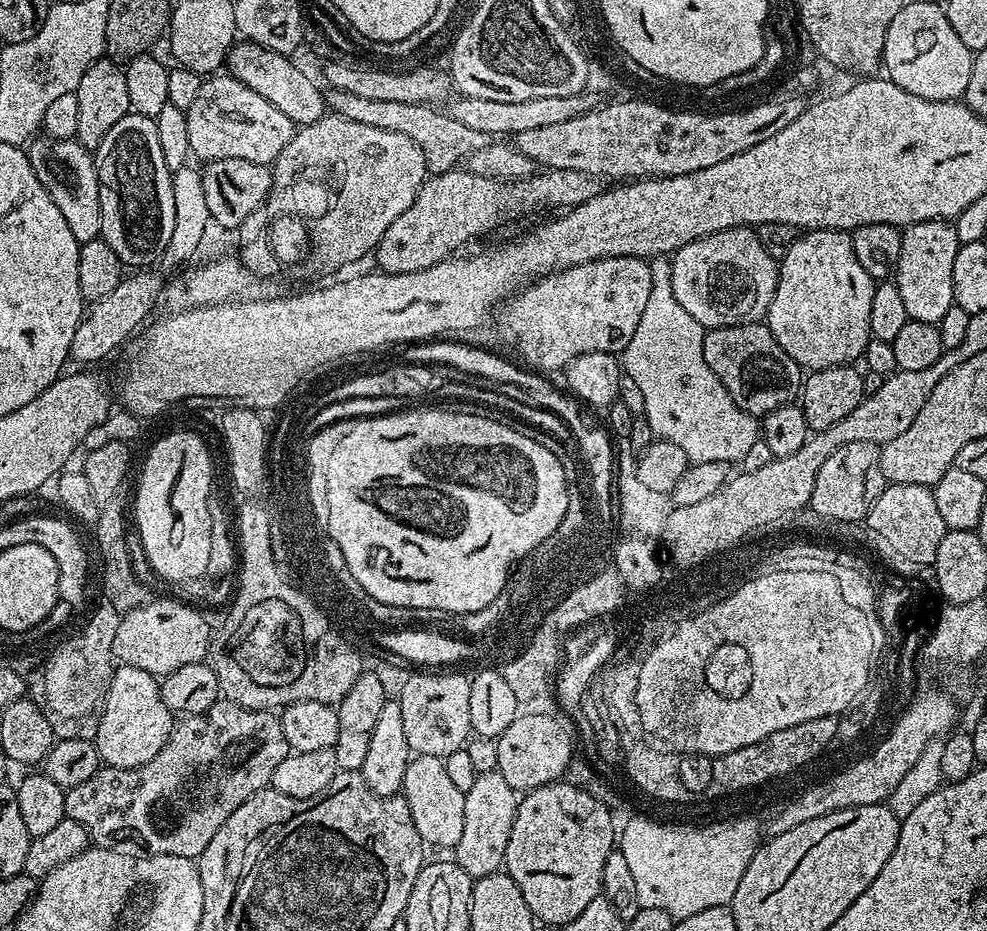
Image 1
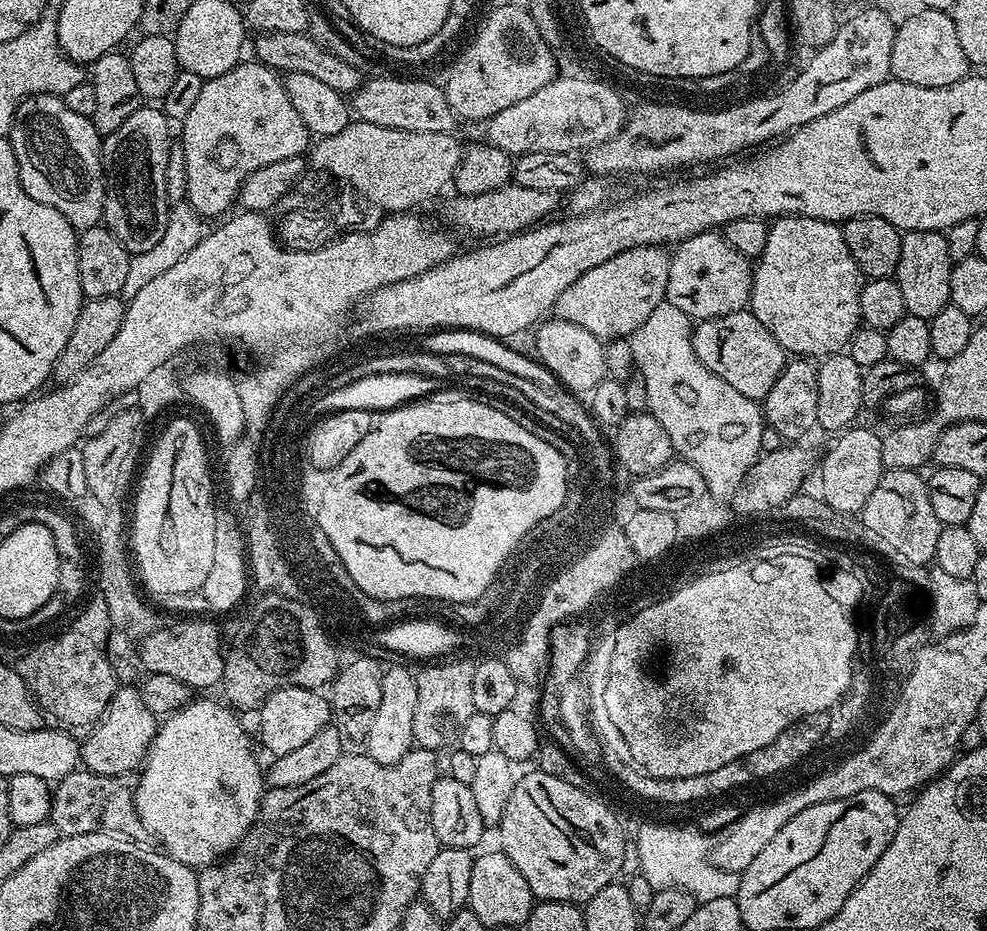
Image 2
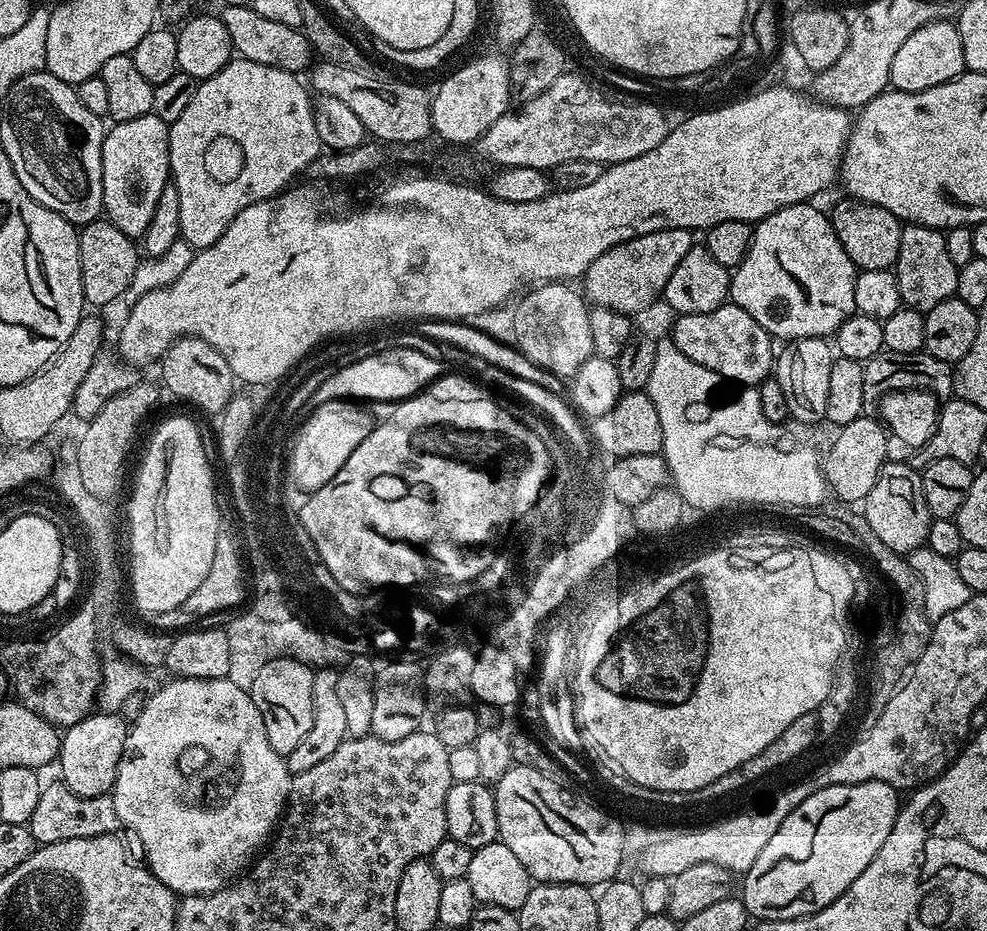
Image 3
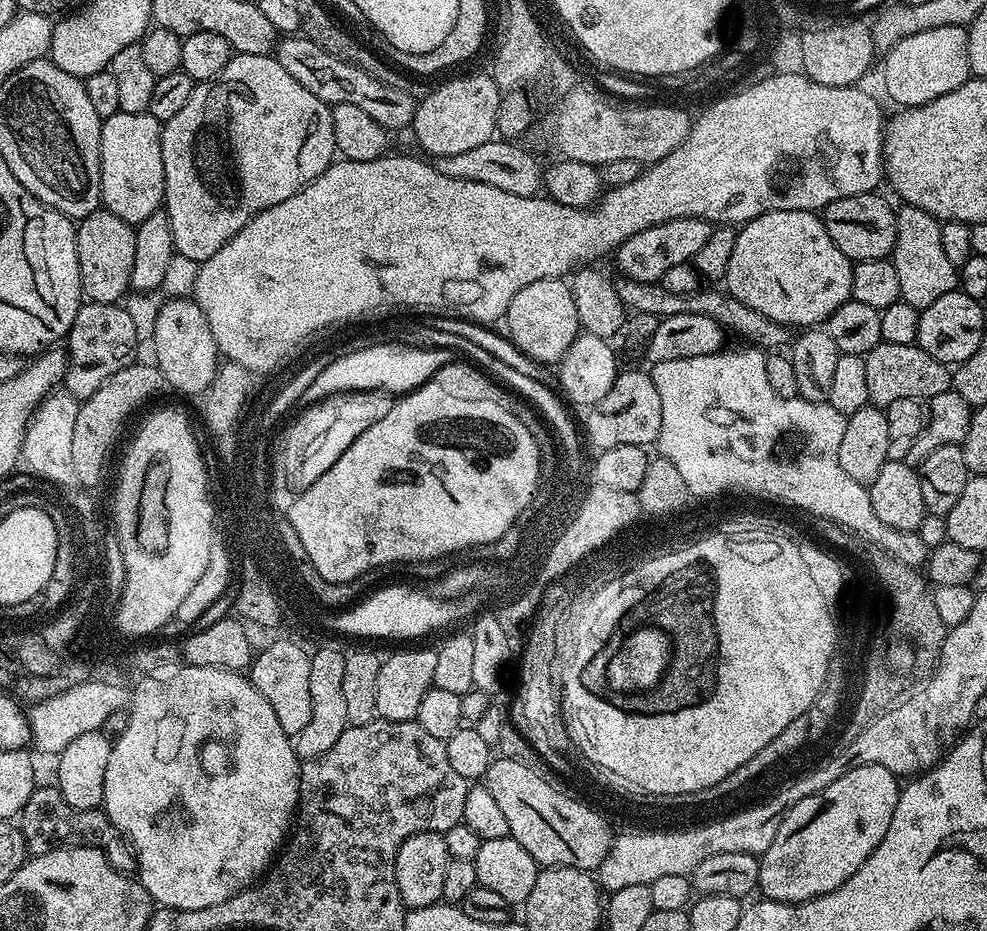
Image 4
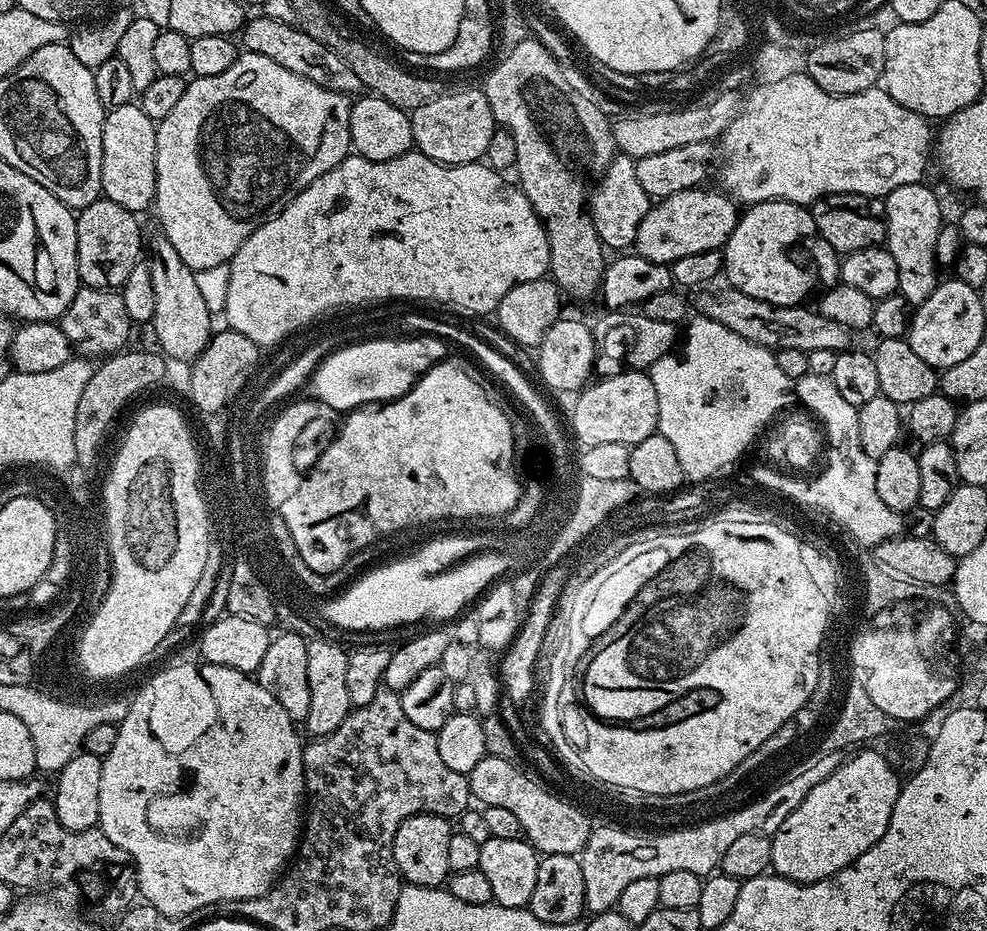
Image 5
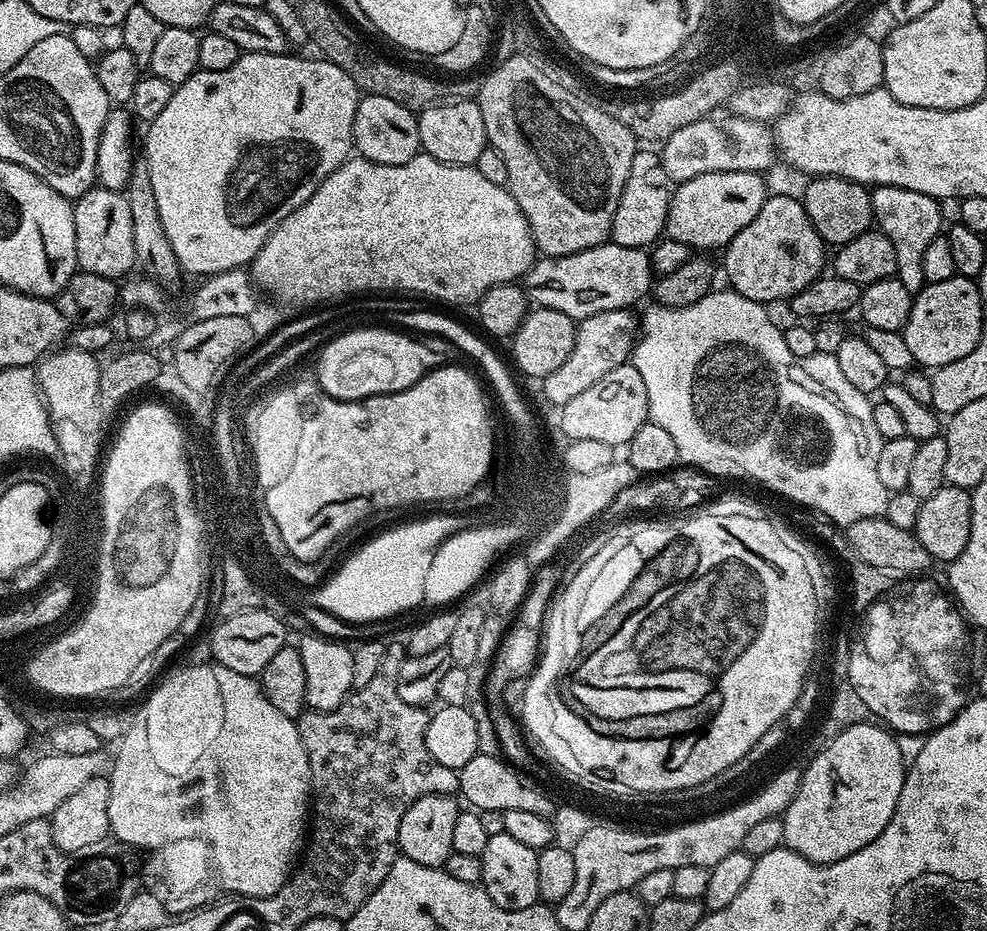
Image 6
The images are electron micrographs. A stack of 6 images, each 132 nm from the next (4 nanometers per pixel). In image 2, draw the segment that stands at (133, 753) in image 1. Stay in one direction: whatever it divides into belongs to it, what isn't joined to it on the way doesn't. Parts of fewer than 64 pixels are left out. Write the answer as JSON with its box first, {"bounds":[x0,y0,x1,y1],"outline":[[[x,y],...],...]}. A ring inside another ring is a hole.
{"bounds":[80,687,158,778],"outline":[[[117,687],[100,720],[83,737],[80,749],[80,759],[83,767],[94,774],[117,778],[127,777],[124,776],[127,772],[134,771],[133,773],[135,773],[143,765],[152,739],[156,736],[157,727],[158,717],[150,714],[150,710],[146,710],[146,702],[142,702],[139,687]]]}

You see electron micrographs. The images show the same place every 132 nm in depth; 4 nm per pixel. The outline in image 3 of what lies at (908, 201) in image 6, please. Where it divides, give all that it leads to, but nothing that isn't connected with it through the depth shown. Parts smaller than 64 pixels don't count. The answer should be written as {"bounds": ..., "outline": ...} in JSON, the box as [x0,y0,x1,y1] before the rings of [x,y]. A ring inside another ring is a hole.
{"bounds":[894,224,960,314],"outline":[[[904,224],[902,227],[902,246],[898,246],[898,258],[894,265],[898,278],[898,290],[905,308],[916,308],[927,314],[938,302],[951,300],[956,295],[960,269],[950,262],[946,251],[944,232],[938,228],[927,228],[921,224]]]}

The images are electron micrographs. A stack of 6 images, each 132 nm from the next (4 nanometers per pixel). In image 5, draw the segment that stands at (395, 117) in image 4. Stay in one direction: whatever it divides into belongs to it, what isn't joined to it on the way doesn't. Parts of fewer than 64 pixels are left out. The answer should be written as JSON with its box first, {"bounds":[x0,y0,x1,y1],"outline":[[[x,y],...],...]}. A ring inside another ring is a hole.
{"bounds":[238,14,362,94],"outline":[[[256,14],[253,20],[252,17],[245,19],[238,40],[243,51],[262,54],[262,58],[270,58],[273,62],[278,62],[278,66],[286,66],[286,70],[294,70],[294,74],[302,74],[302,78],[310,78],[310,82],[318,82],[318,86],[326,86],[326,90],[345,94],[356,94],[361,91],[362,85],[358,74],[354,74],[354,70],[350,70],[350,66],[346,66],[346,62],[342,62],[338,54],[314,42],[310,34],[306,34],[295,24],[274,22],[263,14]]]}

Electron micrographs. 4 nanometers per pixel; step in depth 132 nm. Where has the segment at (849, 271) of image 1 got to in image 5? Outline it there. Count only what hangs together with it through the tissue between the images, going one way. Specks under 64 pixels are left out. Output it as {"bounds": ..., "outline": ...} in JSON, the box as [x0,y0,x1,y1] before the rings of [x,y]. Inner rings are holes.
{"bounds":[723,200,841,306],"outline":[[[771,200],[770,202],[762,202],[761,204],[751,205],[747,209],[748,212],[737,219],[734,230],[730,234],[730,238],[724,243],[723,251],[723,279],[728,279],[727,283],[733,288],[737,288],[742,294],[750,294],[750,298],[758,298],[762,302],[770,302],[774,306],[794,306],[795,304],[803,305],[804,300],[812,292],[812,283],[817,284],[817,289],[823,290],[832,287],[833,284],[837,283],[840,274],[840,262],[841,257],[832,249],[830,242],[826,242],[826,238],[822,238],[816,232],[814,226],[814,218],[812,217],[811,211],[803,204],[795,204],[794,202],[786,202],[785,200]]]}

